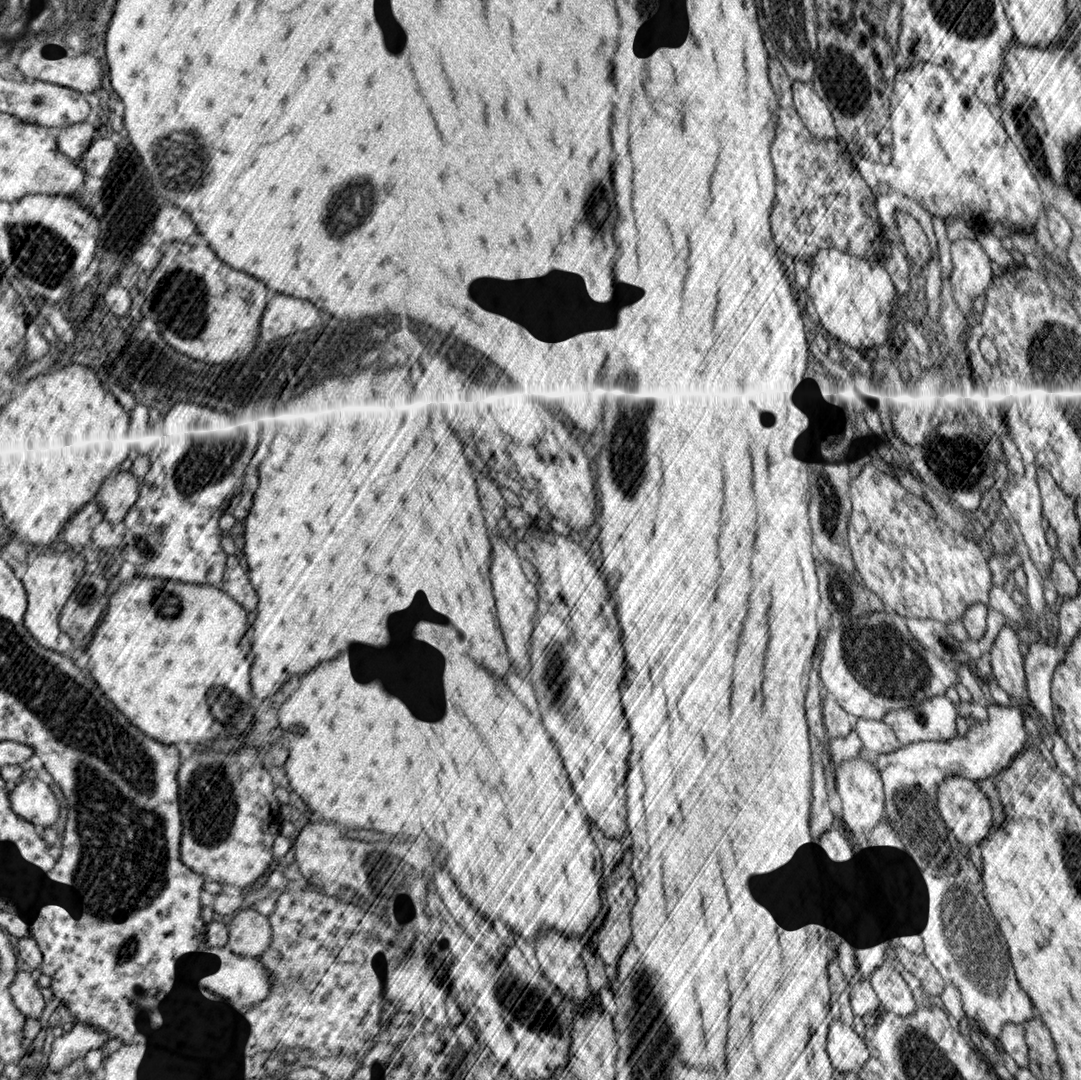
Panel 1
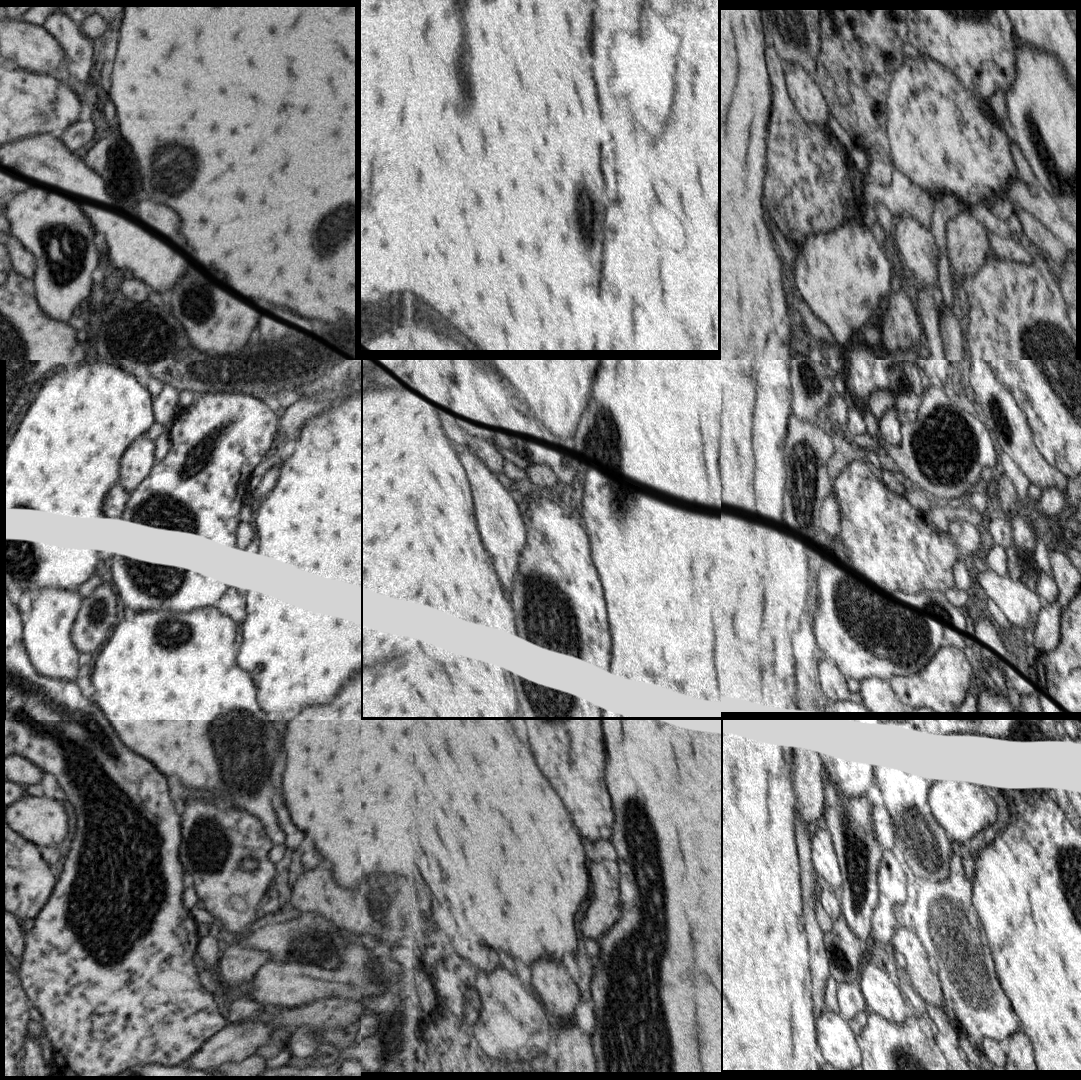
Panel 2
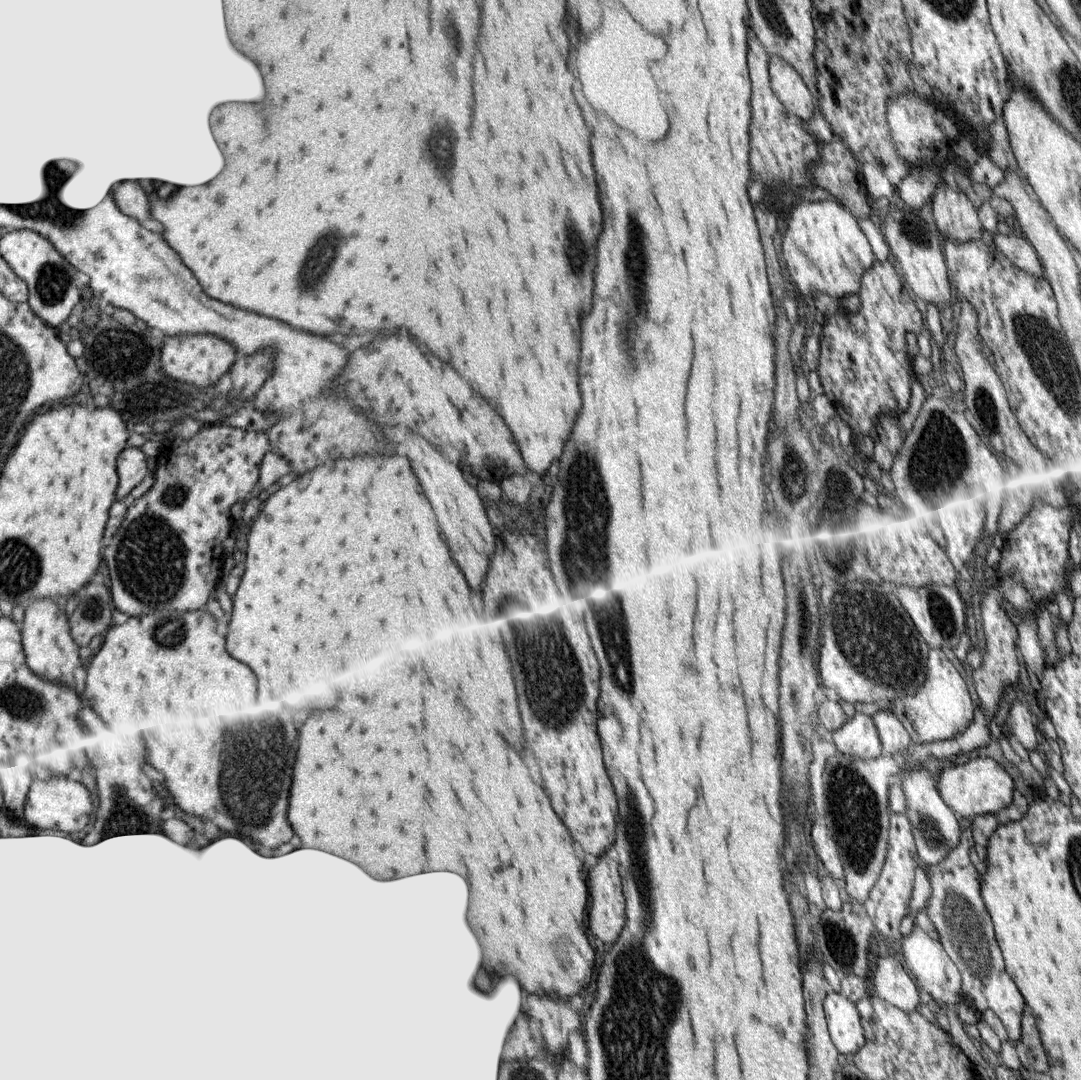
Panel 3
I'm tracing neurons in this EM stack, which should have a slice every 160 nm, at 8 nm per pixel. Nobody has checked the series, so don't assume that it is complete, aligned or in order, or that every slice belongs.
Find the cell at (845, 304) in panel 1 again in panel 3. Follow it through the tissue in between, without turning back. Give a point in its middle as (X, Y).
(827, 253)

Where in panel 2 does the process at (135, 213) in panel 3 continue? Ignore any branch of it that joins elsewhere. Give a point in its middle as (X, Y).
(159, 220)

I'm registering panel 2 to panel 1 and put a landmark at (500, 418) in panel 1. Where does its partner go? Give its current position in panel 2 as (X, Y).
(493, 409)

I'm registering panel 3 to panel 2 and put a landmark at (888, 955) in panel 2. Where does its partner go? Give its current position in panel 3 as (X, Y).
(897, 946)

